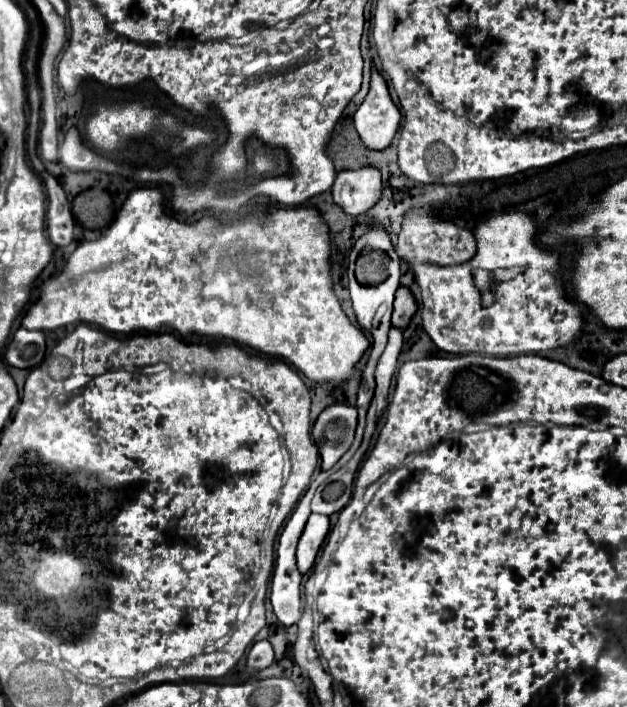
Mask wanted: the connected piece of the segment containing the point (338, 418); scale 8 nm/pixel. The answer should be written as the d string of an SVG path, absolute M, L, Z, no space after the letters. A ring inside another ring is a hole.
M332 404L316 418L312 440L322 458L322 470L330 470L348 452L356 430L356 408Z

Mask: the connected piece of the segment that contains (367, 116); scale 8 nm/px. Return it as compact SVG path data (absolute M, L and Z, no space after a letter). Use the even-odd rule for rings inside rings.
M372 66L370 92L362 106L356 110L354 124L364 146L372 150L384 150L398 130L400 110L392 102L388 84L376 66Z

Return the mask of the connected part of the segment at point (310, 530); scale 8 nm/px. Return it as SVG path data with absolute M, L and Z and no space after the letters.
M312 514L306 522L306 530L298 542L298 552L296 552L296 560L298 560L298 570L302 574L306 574L316 560L316 554L326 538L330 530L330 520L328 516L322 514Z

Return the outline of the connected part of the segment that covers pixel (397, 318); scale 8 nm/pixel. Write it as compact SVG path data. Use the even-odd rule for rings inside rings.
M400 286L400 288L396 290L396 298L394 298L392 326L406 328L416 310L418 310L418 304L416 304L416 300L414 300L414 296L412 296L412 290L406 288L406 286Z

